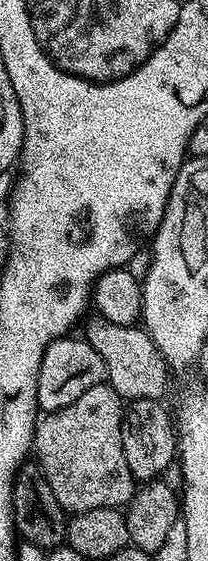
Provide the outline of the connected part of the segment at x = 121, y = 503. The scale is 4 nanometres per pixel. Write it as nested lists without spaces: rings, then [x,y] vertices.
[[[113,387],[87,388],[75,404],[46,413],[35,431],[35,458],[55,492],[55,500],[70,515],[104,506],[124,507],[133,498],[135,479],[123,456],[123,400]]]

